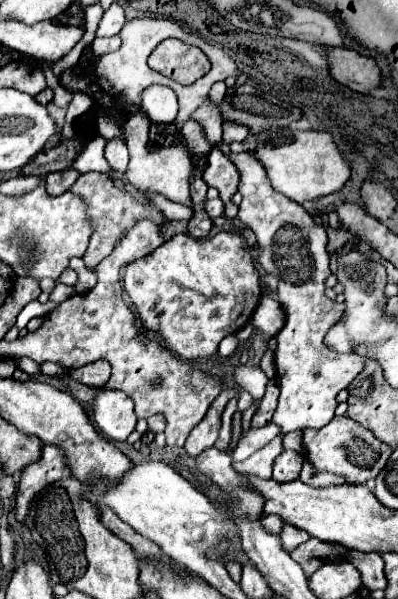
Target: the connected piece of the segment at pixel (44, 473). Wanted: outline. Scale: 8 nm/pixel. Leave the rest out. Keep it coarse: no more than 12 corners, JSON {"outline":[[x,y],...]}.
{"outline":[[45,445],[39,461],[21,475],[17,521],[25,521],[31,499],[67,475],[59,445]]}

